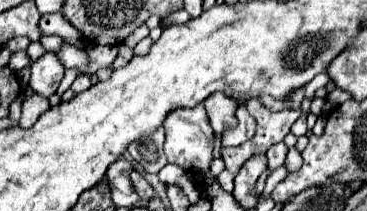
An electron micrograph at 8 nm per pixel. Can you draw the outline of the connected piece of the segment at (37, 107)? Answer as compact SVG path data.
M33 95L33 97L25 99L23 101L23 115L19 119L19 127L31 127L37 121L37 117L41 113L45 113L49 107L51 105L47 103L47 99L41 99L39 95Z

